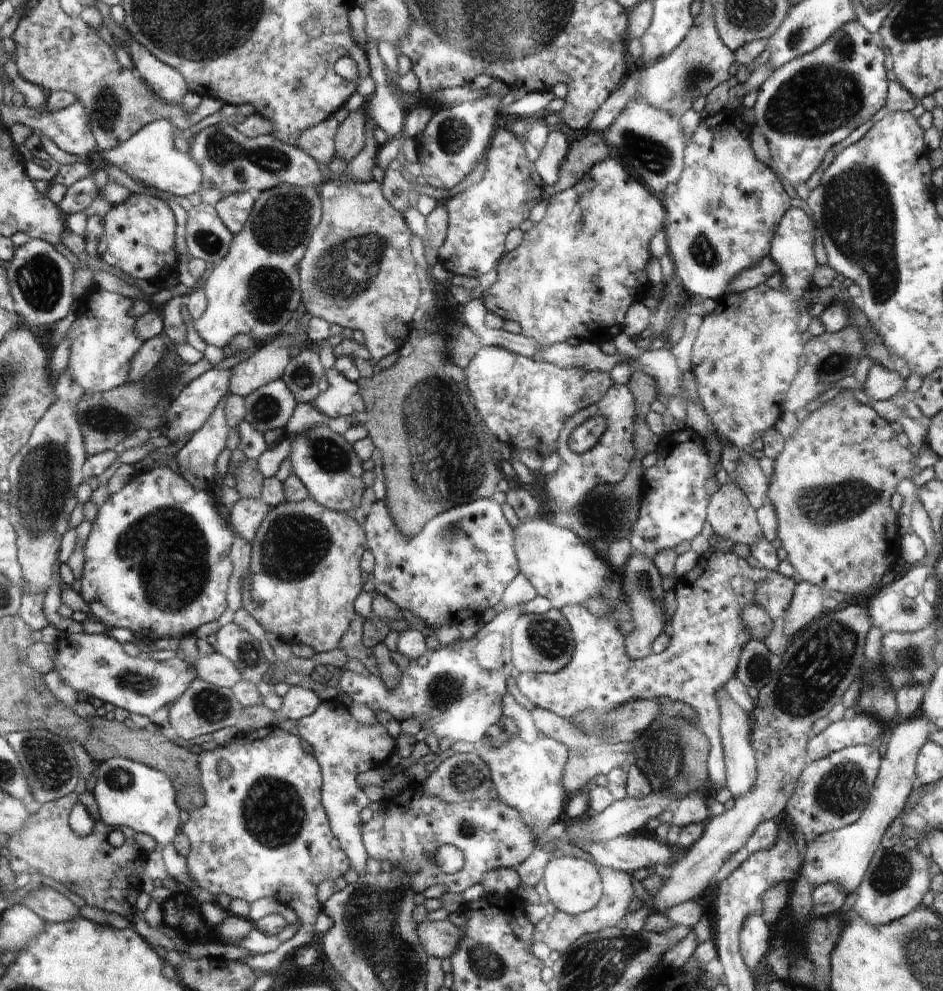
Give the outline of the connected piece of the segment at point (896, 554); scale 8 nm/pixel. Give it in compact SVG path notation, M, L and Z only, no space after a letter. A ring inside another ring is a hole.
M852 390L840 391L834 398L822 403L820 408L812 411L802 421L798 422L796 429L790 437L785 440L784 450L774 461L773 474L769 476L768 500L769 504L774 507L778 523L777 545L780 545L787 552L787 560L794 567L795 573L800 580L818 585L824 590L838 590L844 594L856 594L862 592L872 585L884 582L888 578L888 570L892 566L898 566L904 563L903 546L901 545L900 532L897 525L896 510L892 509L892 498L896 498L898 492L898 483L900 480L916 478L920 474L920 462L916 462L917 456L900 442L900 430L892 426L892 422L884 420L870 405L864 405L858 401Z

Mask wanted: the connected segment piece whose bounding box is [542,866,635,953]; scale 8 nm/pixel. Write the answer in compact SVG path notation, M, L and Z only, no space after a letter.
M598 866L599 873L603 879L603 896L599 904L594 909L581 915L569 915L562 911L556 912L552 921L548 923L548 928L543 932L542 940L548 945L550 950L558 950L562 953L564 947L569 947L574 940L585 934L600 932L608 927L616 927L618 920L627 914L627 908L630 901L635 897L633 893L631 875L624 871L615 871L608 867Z

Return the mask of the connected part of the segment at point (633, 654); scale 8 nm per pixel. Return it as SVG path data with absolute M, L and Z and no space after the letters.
M632 556L626 564L626 572L622 570L622 576L626 574L626 582L628 582L628 596L626 596L624 603L628 602L630 605L630 612L634 629L627 636L624 636L624 652L631 660L642 659L651 653L651 646L662 628L664 628L664 590L662 590L662 576L658 574L654 562L646 556Z

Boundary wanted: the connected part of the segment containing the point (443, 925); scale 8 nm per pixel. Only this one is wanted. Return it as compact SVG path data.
M445 919L443 921L422 921L419 924L419 935L423 938L423 949L429 955L442 959L448 958L456 950L461 939L463 927L457 927Z

